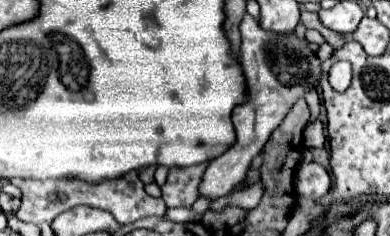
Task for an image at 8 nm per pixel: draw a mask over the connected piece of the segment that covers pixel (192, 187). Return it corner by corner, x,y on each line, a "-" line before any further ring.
209,160
203,164
195,164
191,168
171,168
167,182
161,186
161,198
165,200
167,208
185,206
191,208
199,194
201,176
205,172
205,166
209,166

